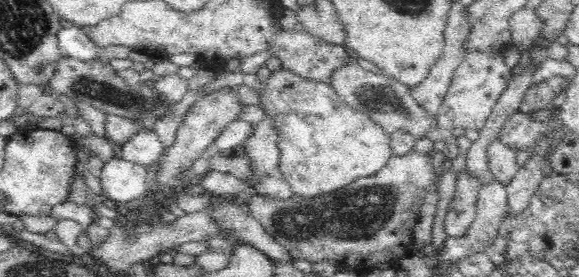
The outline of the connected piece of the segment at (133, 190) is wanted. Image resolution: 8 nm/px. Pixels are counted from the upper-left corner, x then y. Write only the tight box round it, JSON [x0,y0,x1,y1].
[100,157,147,204]

